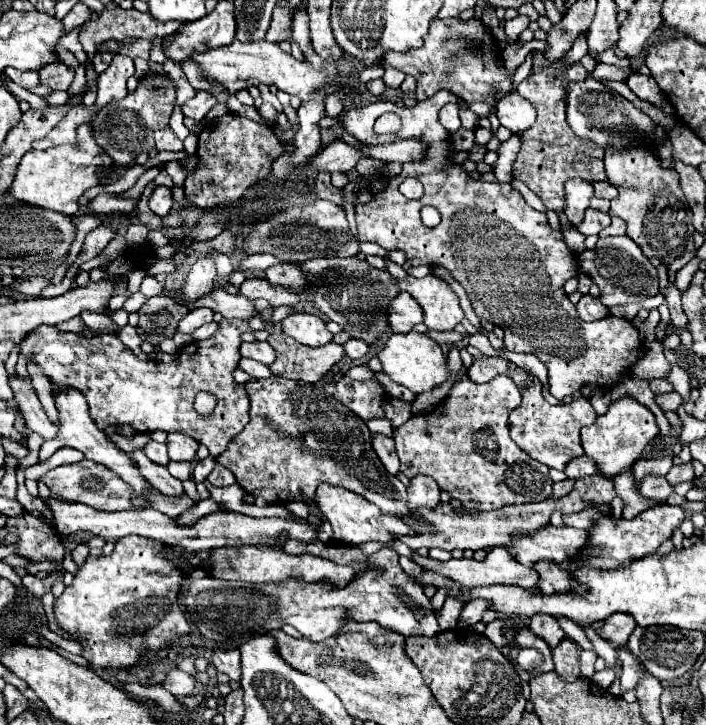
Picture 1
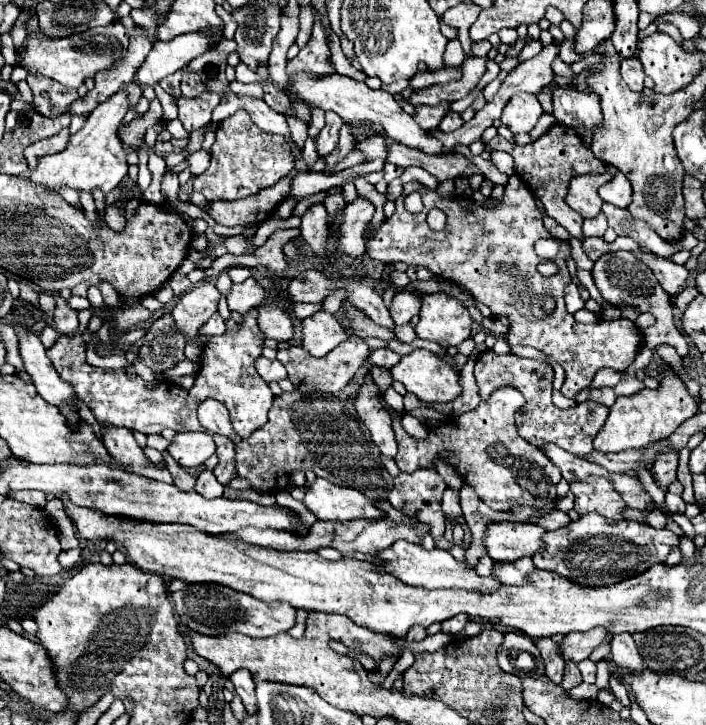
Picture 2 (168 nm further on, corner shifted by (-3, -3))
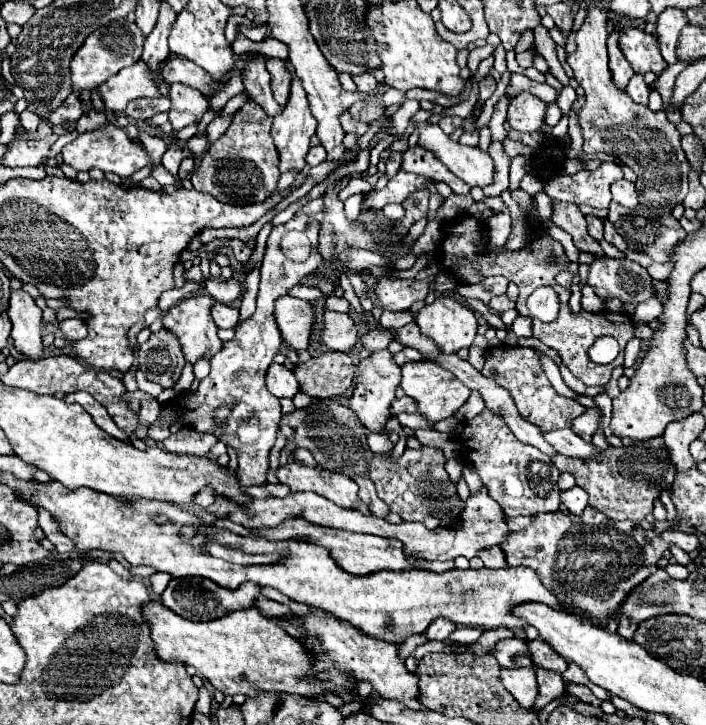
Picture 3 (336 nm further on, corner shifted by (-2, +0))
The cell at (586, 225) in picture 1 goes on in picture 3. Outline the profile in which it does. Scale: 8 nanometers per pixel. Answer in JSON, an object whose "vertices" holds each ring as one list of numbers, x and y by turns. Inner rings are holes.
{"vertices":[[586,215,586,223,588,223,588,233,600,241,602,239,602,219,596,215]]}

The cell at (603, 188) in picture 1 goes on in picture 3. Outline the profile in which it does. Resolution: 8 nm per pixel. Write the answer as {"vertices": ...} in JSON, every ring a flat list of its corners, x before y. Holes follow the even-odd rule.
{"vertices":[[620,179,612,187,612,199,618,201,620,205,626,205,626,207,632,209,632,207,638,205,638,191,636,191,634,183,630,183,626,179]]}

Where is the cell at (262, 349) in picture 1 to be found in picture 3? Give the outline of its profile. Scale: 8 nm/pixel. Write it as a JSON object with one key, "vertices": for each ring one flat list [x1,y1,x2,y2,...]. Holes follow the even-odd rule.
{"vertices":[[278,363,270,365,268,375,266,375,266,383,268,383,270,393,278,399,282,399,282,397,294,399,294,395,300,391,300,383,294,377,294,373,288,371,284,365,278,365]]}

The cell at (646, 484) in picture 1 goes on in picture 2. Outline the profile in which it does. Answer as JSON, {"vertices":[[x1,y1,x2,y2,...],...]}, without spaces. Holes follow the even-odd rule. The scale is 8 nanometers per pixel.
{"vertices":[[667,450,667,454,663,454,663,458,659,458,659,462,655,462,653,466,653,480,655,484,667,492,671,482,675,482,675,472,677,472,677,450]]}

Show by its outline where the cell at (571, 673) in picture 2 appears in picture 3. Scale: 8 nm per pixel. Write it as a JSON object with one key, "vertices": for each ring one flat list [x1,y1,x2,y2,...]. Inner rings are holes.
{"vertices":[[570,685,570,687,566,687,566,691,570,693,570,695,574,695,574,697,578,697,580,701,584,701,584,703,590,703,590,705,602,705,602,701,600,699,596,699,594,695,592,695,592,691,586,687,586,685]]}

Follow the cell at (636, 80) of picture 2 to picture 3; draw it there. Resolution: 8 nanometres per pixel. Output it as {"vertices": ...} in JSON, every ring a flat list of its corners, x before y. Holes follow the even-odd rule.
{"vertices":[[634,75,630,79,630,85,626,89,626,93,630,95,630,99,638,105,648,105,648,95,650,95,650,89,648,85,644,83,644,77,642,75]]}

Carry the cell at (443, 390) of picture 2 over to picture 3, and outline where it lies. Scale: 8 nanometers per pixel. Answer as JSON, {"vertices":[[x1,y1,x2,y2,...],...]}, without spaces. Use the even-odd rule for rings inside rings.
{"vertices":[[408,363,402,367,402,389,408,397,418,403,418,413,424,415,428,421,438,423,442,419,452,417,470,397,470,389,450,375,448,369,440,367,438,363]]}

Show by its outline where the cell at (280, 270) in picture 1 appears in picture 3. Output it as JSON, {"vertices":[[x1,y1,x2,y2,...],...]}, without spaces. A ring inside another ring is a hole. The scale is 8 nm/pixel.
{"vertices":[[406,309,406,311,384,311,384,315,380,317,380,325,386,327,386,329,388,327,400,329,400,327,412,323,412,321,414,321,414,315,412,315,410,309]]}

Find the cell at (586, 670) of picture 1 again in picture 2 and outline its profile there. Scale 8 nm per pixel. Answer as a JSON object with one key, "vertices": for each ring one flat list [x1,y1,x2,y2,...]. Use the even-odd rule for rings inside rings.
{"vertices":[[589,658,579,662,579,670,583,674,583,682,595,682,595,662,591,662]]}

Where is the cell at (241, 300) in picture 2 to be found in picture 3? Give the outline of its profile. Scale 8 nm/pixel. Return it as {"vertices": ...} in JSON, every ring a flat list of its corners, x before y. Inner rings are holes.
{"vertices":[[204,277,206,291,220,303,236,303,242,295,242,283,236,279,222,279,222,277]]}

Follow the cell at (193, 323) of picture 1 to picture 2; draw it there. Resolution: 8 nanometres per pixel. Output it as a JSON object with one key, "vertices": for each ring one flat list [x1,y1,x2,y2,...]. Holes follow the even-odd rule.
{"vertices":[[217,312,199,328,201,336,217,336,217,334,223,334,223,332,225,332,225,320]]}

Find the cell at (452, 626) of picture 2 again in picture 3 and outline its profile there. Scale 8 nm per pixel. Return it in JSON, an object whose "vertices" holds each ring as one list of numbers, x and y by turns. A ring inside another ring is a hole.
{"vertices":[[436,619,436,621,430,623,430,627,424,631,424,635,426,635,428,641,434,641,434,639,436,639,436,641,442,641,442,639,446,639,454,629,456,629,456,625,450,623,448,619]]}

